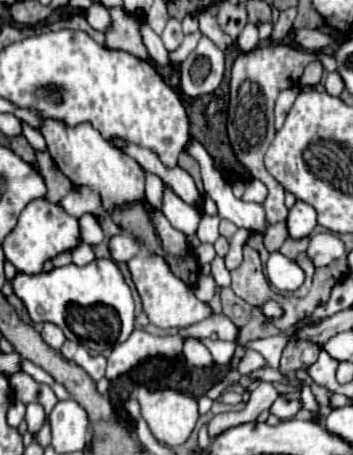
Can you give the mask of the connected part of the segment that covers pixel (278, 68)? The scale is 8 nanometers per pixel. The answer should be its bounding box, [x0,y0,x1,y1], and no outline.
[227,45,335,223]

